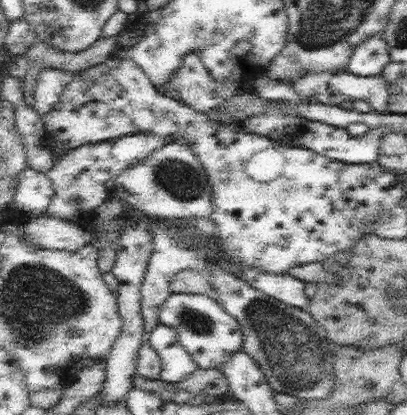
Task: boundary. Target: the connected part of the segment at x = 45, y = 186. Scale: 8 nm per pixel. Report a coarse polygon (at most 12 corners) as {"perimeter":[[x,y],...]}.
{"perimeter":[[30,166],[19,177],[18,210],[48,214],[55,196],[49,173]]}

